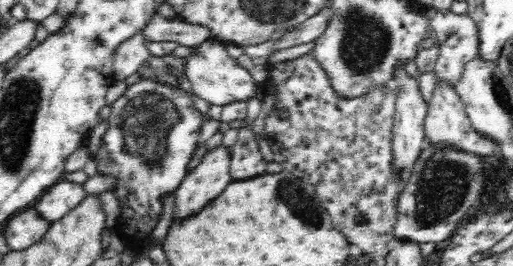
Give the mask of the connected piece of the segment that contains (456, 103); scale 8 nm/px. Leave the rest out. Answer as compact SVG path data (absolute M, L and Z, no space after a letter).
M436 83L430 103L427 105L428 111L425 114L424 133L425 146L451 148L455 151L471 153L480 157L496 154L495 143L491 139L485 139L479 135L467 117L466 109L456 92L456 89L447 83Z

